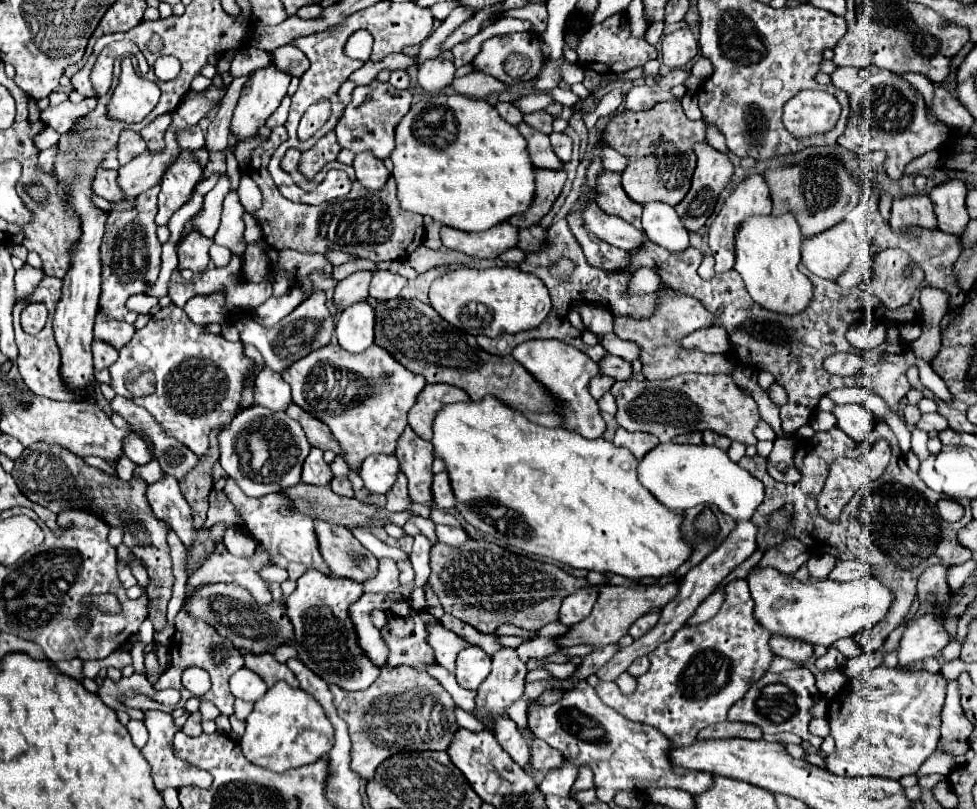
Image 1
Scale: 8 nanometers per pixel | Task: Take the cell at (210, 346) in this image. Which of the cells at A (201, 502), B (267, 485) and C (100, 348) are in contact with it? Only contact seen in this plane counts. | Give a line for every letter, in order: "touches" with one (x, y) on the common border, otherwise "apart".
A: touches (209, 441)
B: touches (231, 419)
C: touches (116, 360)

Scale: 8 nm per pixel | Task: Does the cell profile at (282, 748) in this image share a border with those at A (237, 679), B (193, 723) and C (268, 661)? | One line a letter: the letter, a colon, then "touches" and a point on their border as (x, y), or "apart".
A: touches (262, 696)
B: apart
C: touches (285, 682)

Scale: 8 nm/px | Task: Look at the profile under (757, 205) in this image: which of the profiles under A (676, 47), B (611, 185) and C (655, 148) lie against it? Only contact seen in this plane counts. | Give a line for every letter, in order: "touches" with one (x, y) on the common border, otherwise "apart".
A: apart
B: apart
C: apart

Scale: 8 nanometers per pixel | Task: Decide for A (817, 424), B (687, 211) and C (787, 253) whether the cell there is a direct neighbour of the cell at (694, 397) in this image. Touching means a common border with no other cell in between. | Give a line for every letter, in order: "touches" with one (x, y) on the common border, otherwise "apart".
A: apart
B: apart
C: apart

